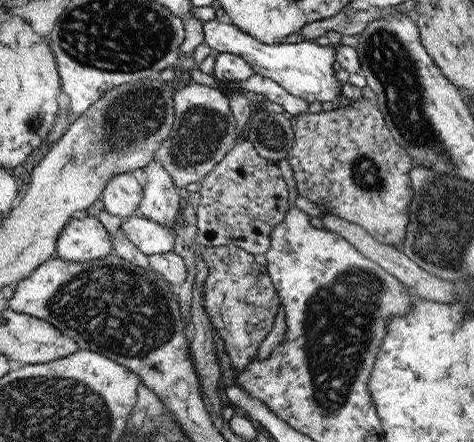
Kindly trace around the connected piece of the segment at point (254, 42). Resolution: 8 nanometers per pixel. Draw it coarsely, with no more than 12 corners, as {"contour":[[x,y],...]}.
{"contour":[[201,22],[215,53],[243,57],[310,104],[341,104],[335,44],[270,45],[234,24]]}

